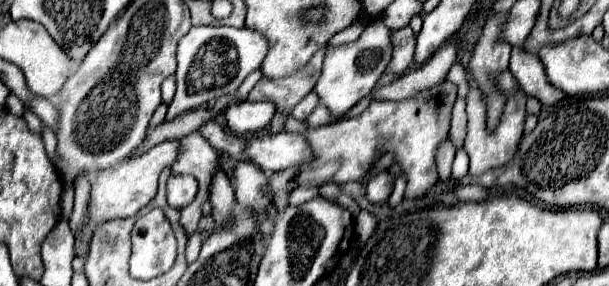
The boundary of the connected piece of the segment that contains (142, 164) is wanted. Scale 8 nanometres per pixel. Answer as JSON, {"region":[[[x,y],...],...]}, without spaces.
{"region":[[[166,140],[144,152],[142,156],[128,158],[122,164],[114,168],[106,168],[98,172],[96,180],[92,182],[90,190],[90,208],[88,208],[88,222],[80,228],[80,240],[82,244],[90,244],[92,232],[96,224],[106,222],[110,218],[128,218],[134,216],[140,208],[144,208],[154,196],[156,196],[156,186],[158,186],[158,174],[162,172],[164,166],[172,166],[172,162],[178,156],[178,142],[176,140]]]}

